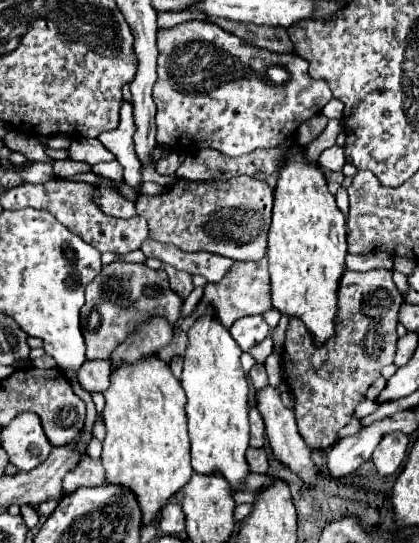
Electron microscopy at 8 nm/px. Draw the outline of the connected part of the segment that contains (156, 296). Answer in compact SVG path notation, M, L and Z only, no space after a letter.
M116 260L102 268L102 272L86 286L86 304L80 310L82 334L86 340L86 358L104 358L126 340L136 324L148 320L152 314L162 314L170 324L180 314L182 300L168 286L168 274L164 270L152 270L146 264L130 264Z

